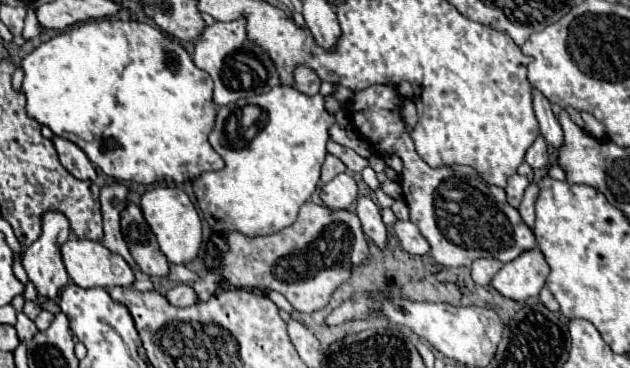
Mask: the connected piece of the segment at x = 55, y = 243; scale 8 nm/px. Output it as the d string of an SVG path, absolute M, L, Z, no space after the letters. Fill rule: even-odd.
M57 210L43 212L41 236L31 246L27 246L25 254L23 254L23 268L29 276L29 280L35 284L39 296L59 296L59 290L69 282L69 274L61 260L61 246L69 240L69 236L71 236L71 224L65 214L61 214Z

